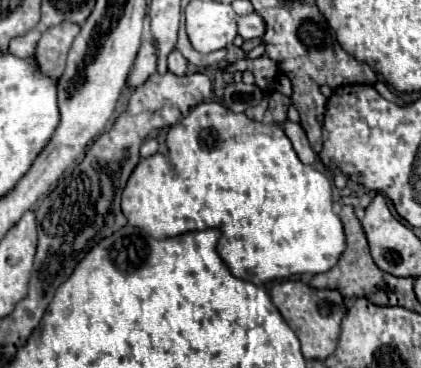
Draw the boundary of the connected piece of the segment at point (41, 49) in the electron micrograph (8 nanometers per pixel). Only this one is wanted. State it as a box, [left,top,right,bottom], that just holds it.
[35,22,79,78]

